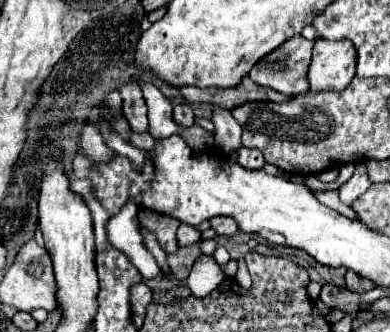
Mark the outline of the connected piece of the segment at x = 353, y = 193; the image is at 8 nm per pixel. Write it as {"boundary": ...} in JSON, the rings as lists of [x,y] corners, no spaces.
{"boundary":[[[361,163],[361,165],[357,165],[353,177],[351,177],[347,183],[343,183],[343,185],[337,189],[337,193],[339,193],[339,199],[341,199],[345,205],[351,205],[351,203],[357,201],[369,187],[371,187],[371,181],[369,181],[369,177],[367,177],[365,165]]]}

